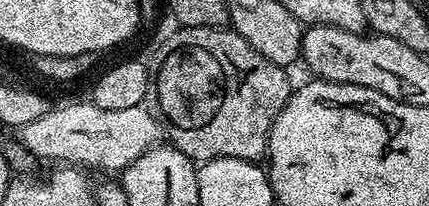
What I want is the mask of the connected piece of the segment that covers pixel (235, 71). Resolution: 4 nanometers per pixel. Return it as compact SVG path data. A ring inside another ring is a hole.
M185 26L176 29L176 31L176 34L169 35L156 48L155 55L149 58L147 72L149 84L147 85L147 97L145 99L149 116L153 116L153 120L157 120L159 129L165 135L166 141L196 164L202 164L214 158L224 158L225 156L233 156L250 162L259 162L267 153L267 137L271 131L271 125L275 123L276 116L281 112L281 108L285 108L285 104L291 99L293 93L293 85L291 86L290 80L287 79L288 71L284 67L273 64L273 60L265 60L265 56L261 56L261 52L257 52L257 48L253 48L239 33L230 28Z

